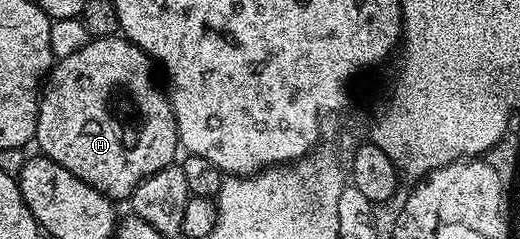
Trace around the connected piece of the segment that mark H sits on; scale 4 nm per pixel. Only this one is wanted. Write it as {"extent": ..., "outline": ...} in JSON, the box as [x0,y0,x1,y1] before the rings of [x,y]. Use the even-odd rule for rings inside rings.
{"extent":[34,34,181,202],"outline":[[[116,34],[114,36],[101,36],[88,39],[87,44],[81,46],[81,50],[77,50],[77,54],[69,54],[69,58],[58,61],[50,69],[49,75],[42,85],[39,98],[39,117],[37,118],[34,138],[34,143],[36,145],[39,144],[38,151],[42,155],[48,156],[53,162],[65,166],[65,170],[69,170],[69,174],[81,178],[81,182],[93,186],[93,190],[105,194],[112,202],[120,202],[119,200],[126,201],[135,193],[137,186],[141,182],[145,182],[145,178],[157,174],[157,170],[168,168],[170,164],[176,163],[177,156],[175,157],[175,151],[178,153],[181,148],[179,131],[175,125],[175,109],[171,107],[170,95],[166,91],[163,93],[162,86],[155,81],[154,71],[156,72],[156,69],[153,67],[151,57],[122,35]]]}

